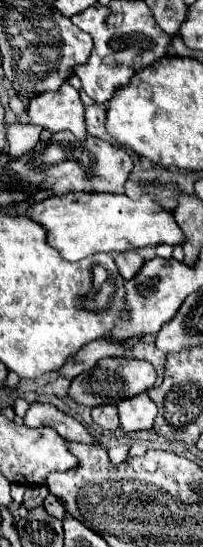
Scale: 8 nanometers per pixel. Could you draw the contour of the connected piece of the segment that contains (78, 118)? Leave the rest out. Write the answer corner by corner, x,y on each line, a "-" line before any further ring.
64,83
56,93
44,93
30,99
26,107
28,123
40,125
52,133
72,131
78,141
86,139
84,127
84,105
78,91

